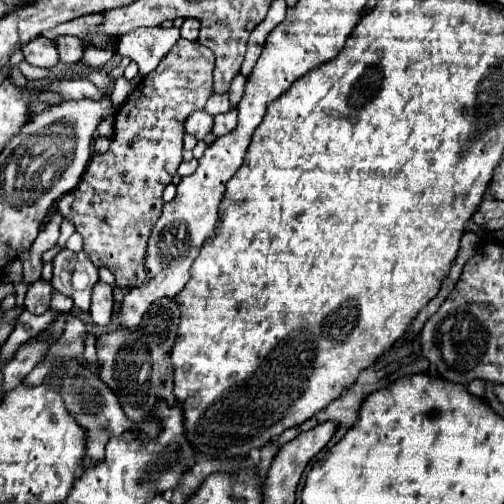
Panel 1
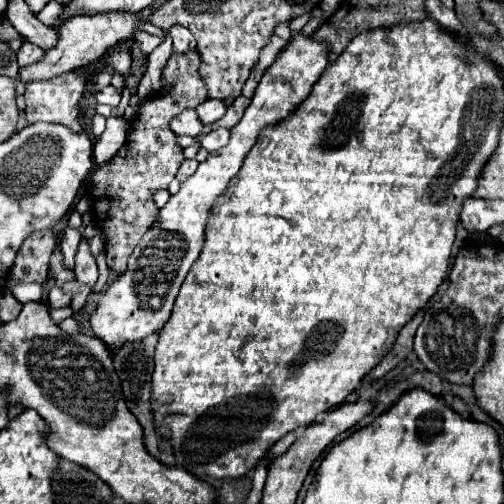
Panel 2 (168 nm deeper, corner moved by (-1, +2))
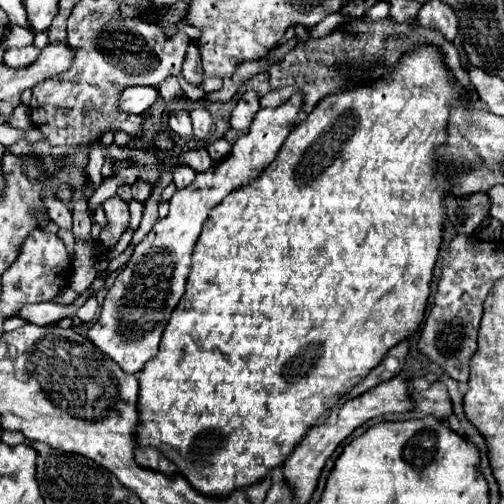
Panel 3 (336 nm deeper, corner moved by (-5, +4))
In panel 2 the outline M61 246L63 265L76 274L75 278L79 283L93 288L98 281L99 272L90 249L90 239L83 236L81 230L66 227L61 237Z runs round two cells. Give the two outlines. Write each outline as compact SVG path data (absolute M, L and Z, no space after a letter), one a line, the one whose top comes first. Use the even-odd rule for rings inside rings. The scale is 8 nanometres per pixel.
M66 227L66 229L63 230L61 248L64 255L63 265L67 269L73 270L75 267L75 255L82 236L81 230L72 229L72 227Z
M81 237L75 255L75 267L72 272L76 274L75 278L79 283L84 283L90 286L90 288L93 288L96 285L96 281L98 281L98 266L95 261L95 256L92 255L90 239L88 237Z

